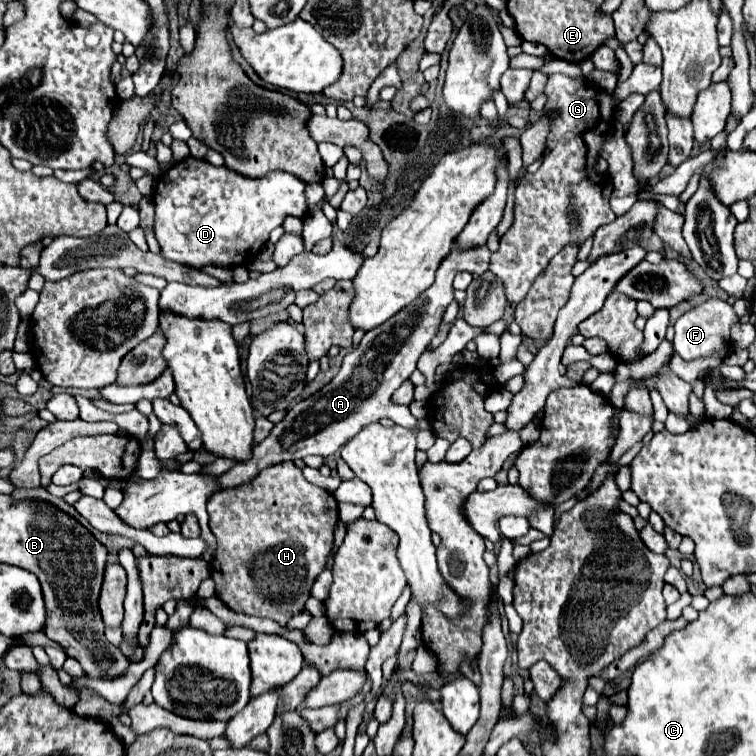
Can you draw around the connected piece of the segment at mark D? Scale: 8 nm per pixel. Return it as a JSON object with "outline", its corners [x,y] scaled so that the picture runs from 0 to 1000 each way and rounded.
{"outline":[[[249,208],[243,213],[235,213],[225,226],[220,226],[206,239],[206,250],[201,258],[204,276],[206,276],[204,311],[212,321],[214,340],[259,356],[272,353],[278,348],[294,353],[323,351],[344,335],[344,329],[357,313],[357,306],[373,300],[378,287],[389,284],[399,290],[407,282],[402,247],[405,245],[397,237],[376,226],[360,226],[349,237],[328,237],[323,231],[312,231],[310,226],[302,226],[302,221],[283,221],[272,210]]]}

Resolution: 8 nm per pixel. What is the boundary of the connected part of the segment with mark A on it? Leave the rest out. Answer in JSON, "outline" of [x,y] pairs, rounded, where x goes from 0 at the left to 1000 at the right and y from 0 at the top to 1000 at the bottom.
{"outline":[[[630,327],[630,332],[614,332],[614,337],[608,337],[608,332],[598,332],[582,348],[571,380],[566,380],[545,403],[534,406],[519,422],[489,435],[476,456],[455,472],[447,496],[413,525],[394,530],[381,544],[378,554],[365,560],[362,570],[336,591],[336,604],[328,612],[312,612],[304,623],[291,628],[291,634],[286,636],[286,649],[328,642],[336,631],[344,628],[347,620],[365,612],[399,607],[405,602],[437,604],[455,586],[460,586],[460,581],[466,581],[466,575],[471,575],[476,565],[484,565],[492,557],[503,557],[505,552],[513,552],[532,565],[550,565],[553,557],[542,549],[542,541],[537,536],[521,536],[516,530],[516,522],[545,496],[553,472],[577,443],[587,411],[598,398],[601,364],[608,358],[638,364],[646,356],[646,348],[648,332],[643,327]]]}

